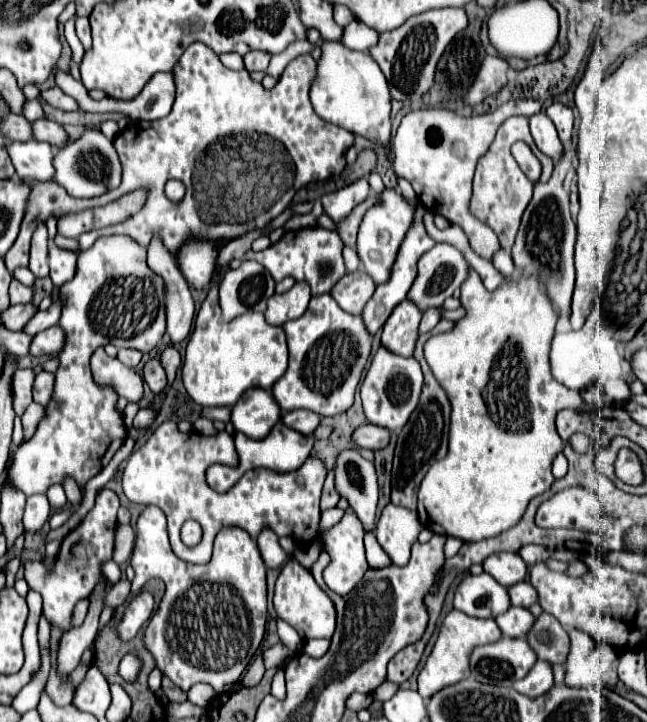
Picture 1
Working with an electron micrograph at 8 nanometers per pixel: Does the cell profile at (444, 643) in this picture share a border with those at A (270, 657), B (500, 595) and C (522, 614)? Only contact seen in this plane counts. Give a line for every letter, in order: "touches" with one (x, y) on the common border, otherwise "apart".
A: apart
B: touches (472, 615)
C: touches (497, 626)

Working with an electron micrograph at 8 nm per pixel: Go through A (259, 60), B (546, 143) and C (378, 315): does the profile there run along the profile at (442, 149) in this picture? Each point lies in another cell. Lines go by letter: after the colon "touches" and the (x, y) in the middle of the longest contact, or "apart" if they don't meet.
A: apart
B: touches (536, 113)
C: touches (423, 205)

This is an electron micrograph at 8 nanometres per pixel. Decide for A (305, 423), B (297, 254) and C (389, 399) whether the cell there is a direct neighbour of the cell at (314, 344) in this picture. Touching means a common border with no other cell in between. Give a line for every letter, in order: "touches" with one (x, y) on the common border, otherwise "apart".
A: touches (303, 409)
B: touches (321, 294)
C: touches (362, 375)

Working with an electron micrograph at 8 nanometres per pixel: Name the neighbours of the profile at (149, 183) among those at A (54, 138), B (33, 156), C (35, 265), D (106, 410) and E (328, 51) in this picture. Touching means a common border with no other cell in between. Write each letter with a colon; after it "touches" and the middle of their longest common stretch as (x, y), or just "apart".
A: apart
B: touches (40, 181)
C: touches (30, 243)
D: touches (120, 234)
E: touches (315, 110)

